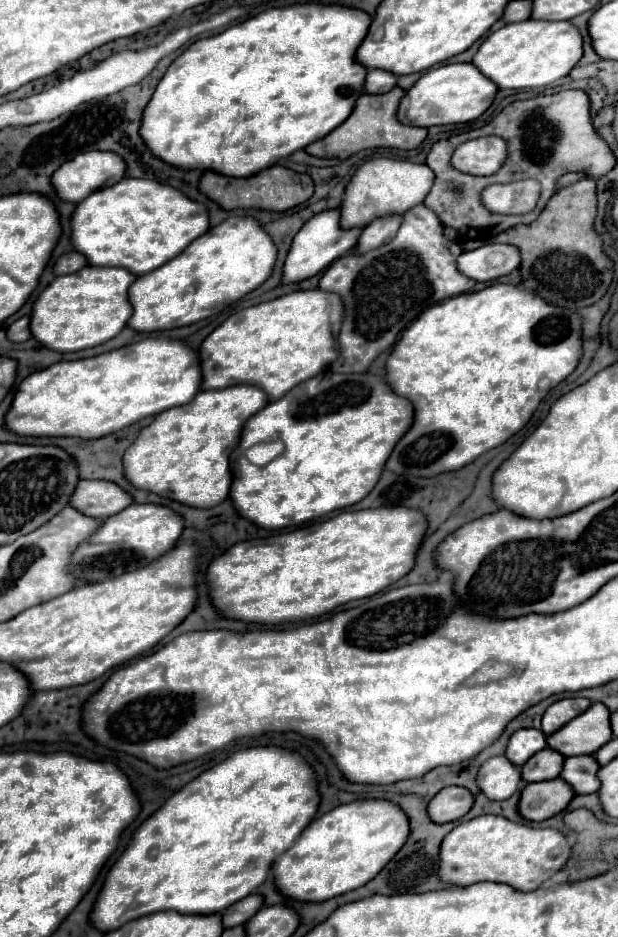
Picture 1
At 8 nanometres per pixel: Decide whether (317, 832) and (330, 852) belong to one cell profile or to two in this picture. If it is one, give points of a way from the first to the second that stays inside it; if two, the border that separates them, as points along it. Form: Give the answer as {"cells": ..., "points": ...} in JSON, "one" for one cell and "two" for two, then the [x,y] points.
{"cells":"one","points":[[328,853]]}

